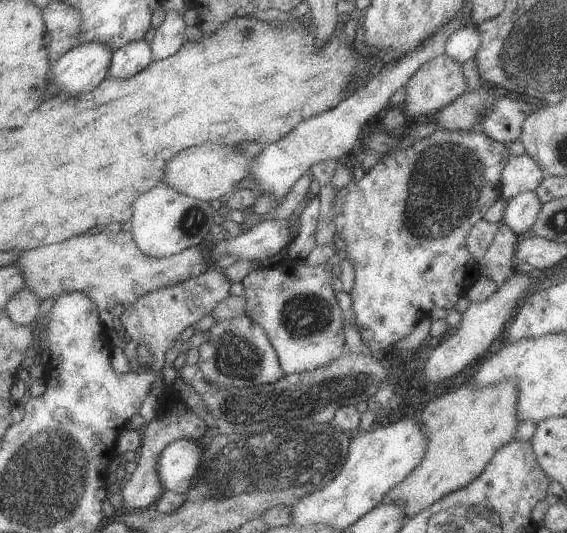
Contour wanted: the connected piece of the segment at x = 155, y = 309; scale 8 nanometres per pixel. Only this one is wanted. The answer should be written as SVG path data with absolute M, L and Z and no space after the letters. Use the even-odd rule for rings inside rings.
M210 267L198 277L191 277L179 284L144 294L134 305L127 306L120 319L123 330L131 336L124 349L130 363L137 364L135 362L137 347L139 344L145 344L155 354L155 362L163 364L165 352L173 346L178 346L185 328L196 322L202 323L202 318L210 315L217 304L223 306L230 296L232 283L221 268Z

